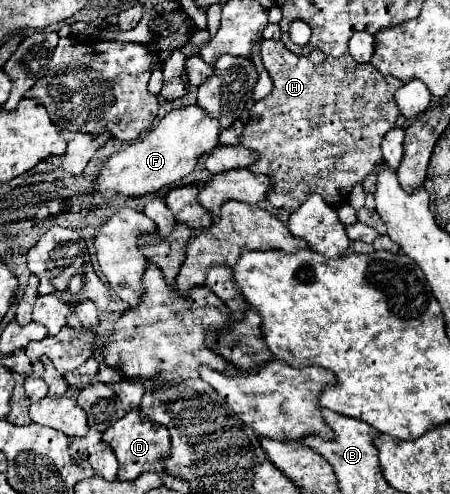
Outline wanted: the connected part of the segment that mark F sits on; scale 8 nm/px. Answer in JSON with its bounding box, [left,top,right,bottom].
[96,106,220,196]

